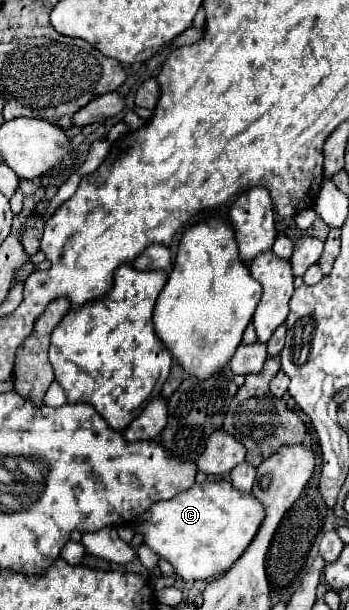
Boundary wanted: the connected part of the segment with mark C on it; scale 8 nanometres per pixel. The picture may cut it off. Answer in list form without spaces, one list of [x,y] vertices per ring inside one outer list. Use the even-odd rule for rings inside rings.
[[[204,481],[194,483],[188,491],[182,491],[168,501],[154,503],[154,507],[144,513],[144,521],[134,525],[134,531],[144,533],[144,545],[148,545],[156,555],[170,561],[178,577],[182,577],[184,581],[196,581],[224,575],[242,557],[246,545],[250,545],[254,535],[258,533],[262,519],[264,507],[262,503],[258,503],[258,499],[254,499],[252,493],[238,491],[230,481]]]

